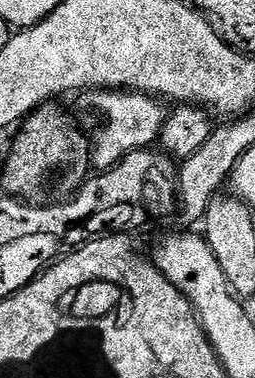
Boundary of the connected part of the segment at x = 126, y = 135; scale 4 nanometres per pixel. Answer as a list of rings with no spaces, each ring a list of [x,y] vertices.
[[[93,89],[84,96],[84,99],[86,109],[102,119],[102,123],[94,129],[93,135],[91,131],[91,163],[97,166],[96,170],[98,172],[109,171],[132,151],[143,151],[152,148],[160,140],[161,130],[165,124],[167,114],[166,104],[160,98],[124,89]]]

